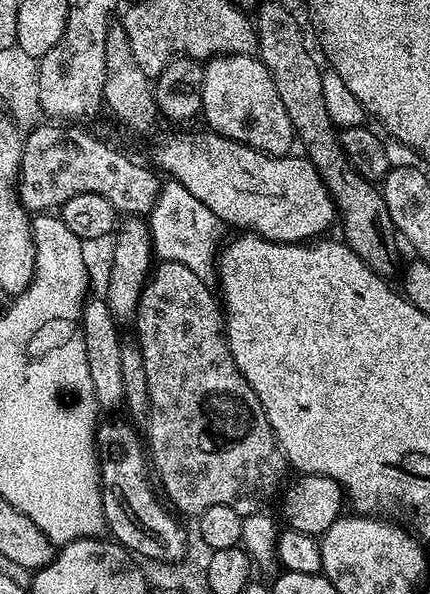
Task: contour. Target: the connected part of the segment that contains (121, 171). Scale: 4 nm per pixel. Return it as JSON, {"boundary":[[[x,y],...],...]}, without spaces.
{"boundary":[[[42,124],[34,128],[34,130],[28,131],[24,135],[23,145],[21,148],[21,170],[17,174],[17,199],[20,200],[21,205],[30,212],[49,212],[54,208],[61,207],[67,200],[71,200],[71,196],[75,196],[79,192],[95,192],[99,196],[107,196],[107,200],[111,200],[111,204],[117,209],[118,215],[121,216],[149,216],[152,215],[155,204],[157,203],[157,197],[159,196],[163,187],[163,182],[156,178],[158,175],[147,170],[145,167],[140,166],[137,162],[132,162],[127,155],[121,150],[116,150],[113,146],[108,146],[101,138],[96,138],[93,134],[88,134],[87,131],[81,130],[85,128],[78,128],[73,124]]]}

